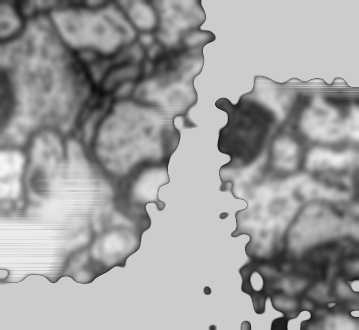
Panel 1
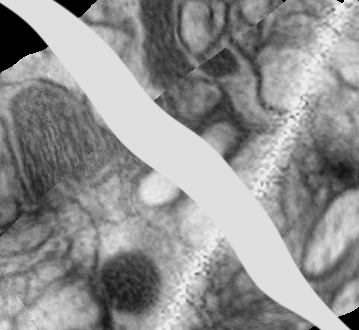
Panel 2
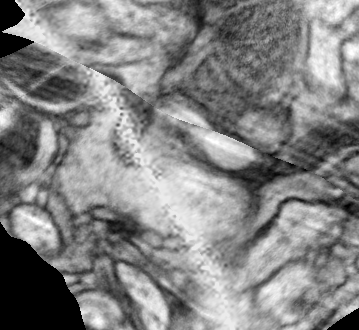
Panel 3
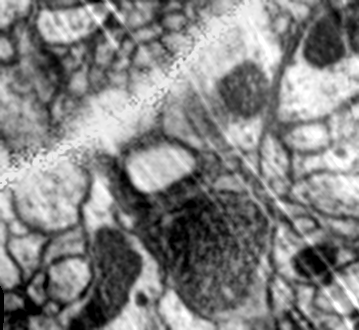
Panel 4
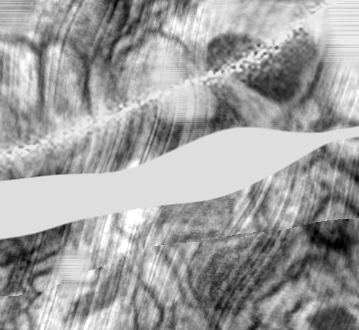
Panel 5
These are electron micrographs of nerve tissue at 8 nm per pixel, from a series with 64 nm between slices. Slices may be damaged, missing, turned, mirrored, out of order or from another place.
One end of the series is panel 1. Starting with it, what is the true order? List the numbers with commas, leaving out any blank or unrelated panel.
1, 5, 3, 2, 4

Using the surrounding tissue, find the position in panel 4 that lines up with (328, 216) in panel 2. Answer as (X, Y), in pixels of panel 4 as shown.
(86, 31)

